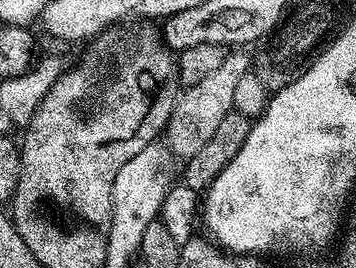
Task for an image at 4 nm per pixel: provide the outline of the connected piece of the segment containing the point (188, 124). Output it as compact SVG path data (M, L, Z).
M235 49L224 54L218 69L213 69L213 73L197 81L197 85L186 88L178 96L165 132L167 137L171 137L169 145L178 156L189 157L197 153L197 149L201 149L201 145L205 145L205 141L213 137L217 125L221 125L221 120L234 108L233 93L237 90L241 77L245 77L253 67L252 56L245 52L243 49Z

